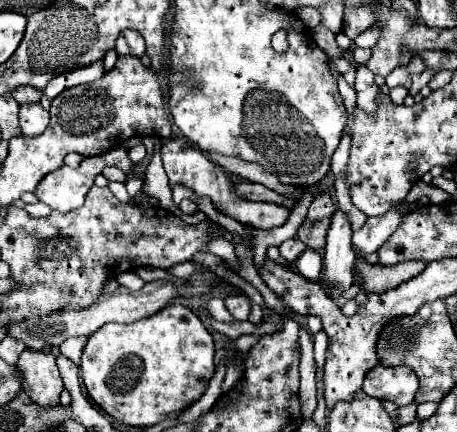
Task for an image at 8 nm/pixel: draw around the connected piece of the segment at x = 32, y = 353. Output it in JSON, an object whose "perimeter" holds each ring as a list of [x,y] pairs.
{"perimeter":[[[25,349],[17,367],[23,373],[23,389],[39,407],[57,407],[61,393],[61,375],[51,353]]]}

